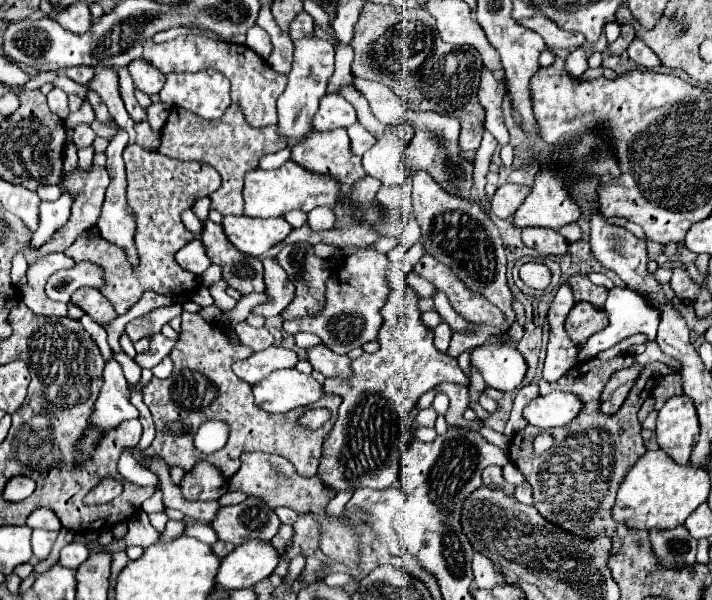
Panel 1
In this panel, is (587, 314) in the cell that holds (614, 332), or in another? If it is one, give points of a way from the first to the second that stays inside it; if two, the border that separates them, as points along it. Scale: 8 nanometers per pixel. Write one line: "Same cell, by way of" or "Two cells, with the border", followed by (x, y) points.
Two cells, with the border (578, 349), (584, 347), (585, 342), (593, 334), (604, 330), (609, 325), (609, 317), (606, 309), (604, 309)

